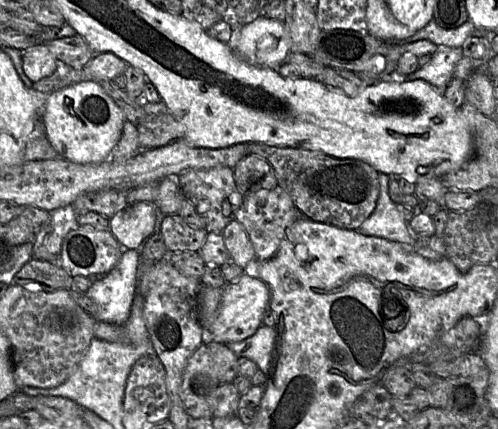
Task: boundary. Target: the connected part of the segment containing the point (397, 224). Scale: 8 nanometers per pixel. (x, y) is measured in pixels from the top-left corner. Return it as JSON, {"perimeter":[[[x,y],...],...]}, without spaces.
{"perimeter":[[[379,173],[380,191],[375,209],[358,228],[358,232],[365,236],[376,236],[413,245],[415,253],[430,260],[445,257],[429,247],[418,245],[411,236],[408,223],[404,220],[399,205],[395,204],[389,196],[390,178],[391,176],[387,174]]]}

